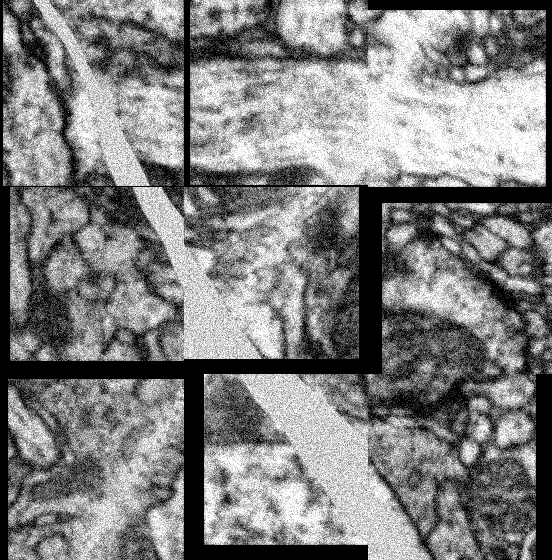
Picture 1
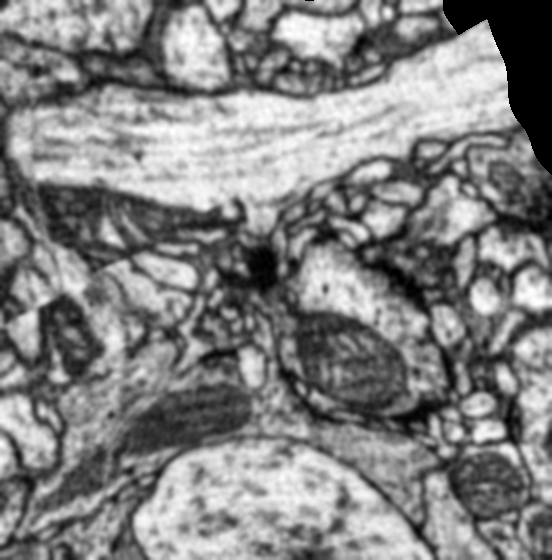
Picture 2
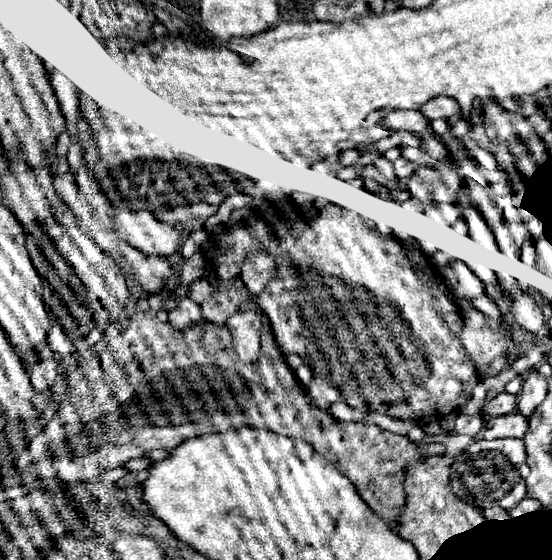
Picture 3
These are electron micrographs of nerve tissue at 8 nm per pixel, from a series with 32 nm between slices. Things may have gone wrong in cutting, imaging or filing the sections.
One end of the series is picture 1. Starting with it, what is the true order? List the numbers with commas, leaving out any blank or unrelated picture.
1, 2, 3

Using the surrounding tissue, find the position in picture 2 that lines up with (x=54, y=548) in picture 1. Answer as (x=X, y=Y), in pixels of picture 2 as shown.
(x=61, y=557)

